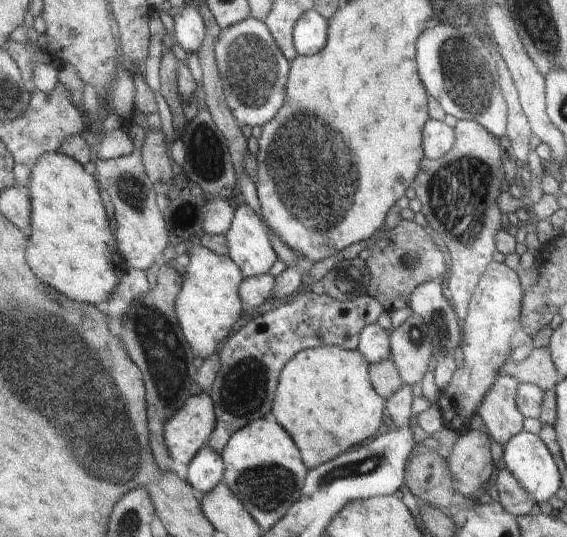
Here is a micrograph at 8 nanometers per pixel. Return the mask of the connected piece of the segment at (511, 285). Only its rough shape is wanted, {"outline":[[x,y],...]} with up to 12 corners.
{"outline":[[489,265],[462,323],[462,368],[438,396],[443,428],[470,430],[504,373],[520,274]]}

